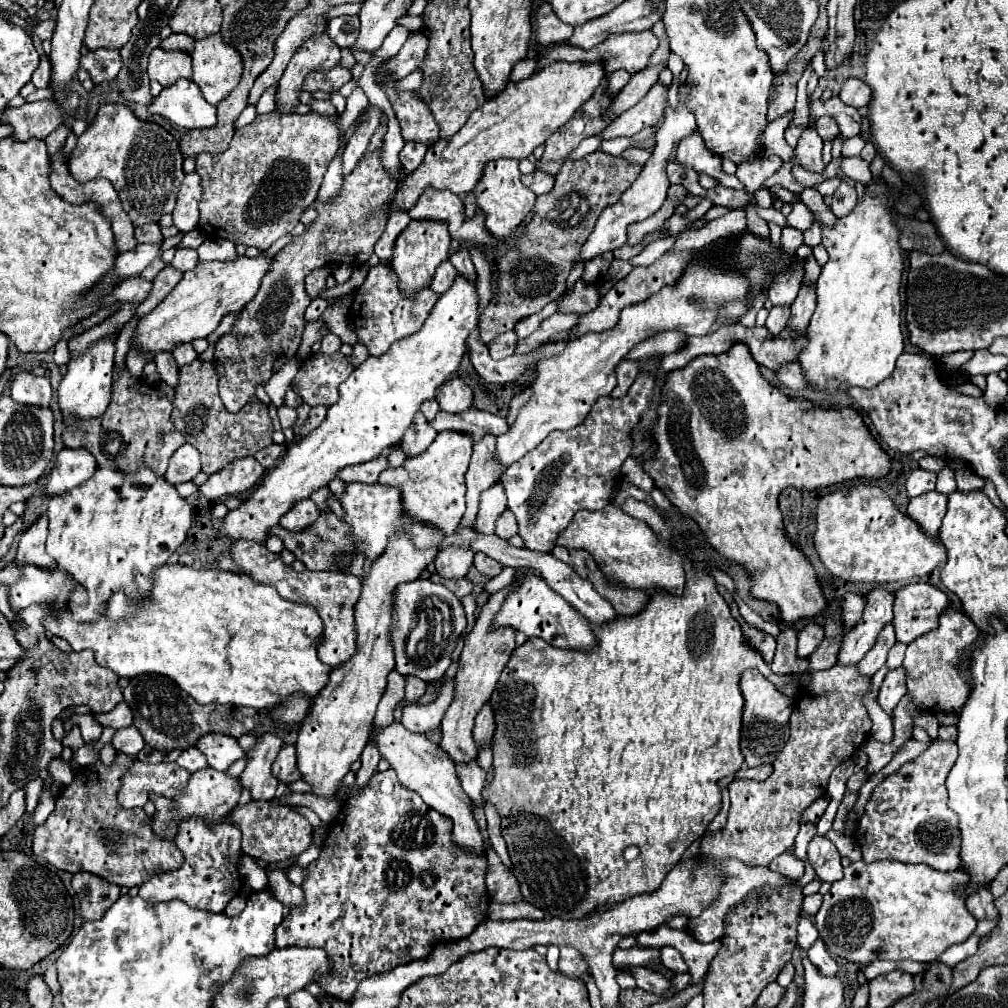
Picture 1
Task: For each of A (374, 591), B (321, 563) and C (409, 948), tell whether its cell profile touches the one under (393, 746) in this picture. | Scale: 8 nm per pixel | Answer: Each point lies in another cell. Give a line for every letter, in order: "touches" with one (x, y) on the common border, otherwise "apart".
A: touches (368, 735)
B: apart
C: touches (437, 811)

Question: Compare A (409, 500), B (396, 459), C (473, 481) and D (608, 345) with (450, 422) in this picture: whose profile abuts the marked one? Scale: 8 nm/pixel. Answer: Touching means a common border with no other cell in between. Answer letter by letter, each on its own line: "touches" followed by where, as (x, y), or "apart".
A: touches (459, 431)
B: apart
C: touches (485, 434)
D: touches (506, 429)

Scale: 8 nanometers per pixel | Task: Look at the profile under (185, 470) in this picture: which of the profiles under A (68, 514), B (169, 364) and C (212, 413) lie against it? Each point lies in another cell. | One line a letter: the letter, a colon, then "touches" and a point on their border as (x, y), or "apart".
A: touches (168, 481)
B: apart
C: touches (198, 452)

